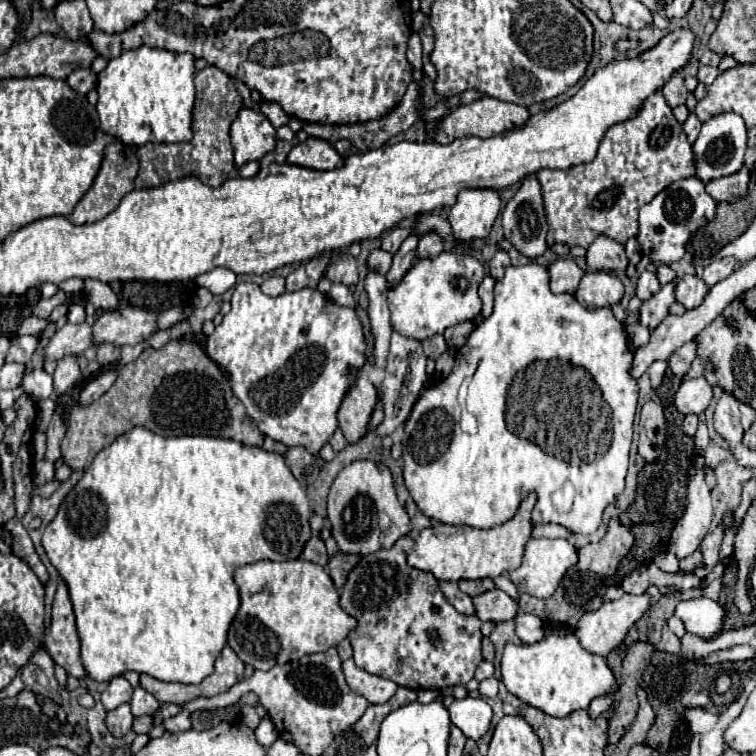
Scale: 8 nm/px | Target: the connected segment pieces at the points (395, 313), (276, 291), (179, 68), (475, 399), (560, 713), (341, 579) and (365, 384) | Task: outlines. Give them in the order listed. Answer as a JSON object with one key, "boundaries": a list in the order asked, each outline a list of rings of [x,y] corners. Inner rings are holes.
{"boundaries":[[[[442,251],[436,259],[418,259],[400,283],[388,289],[392,329],[400,335],[408,335],[410,339],[424,341],[436,333],[444,333],[444,329],[456,323],[474,319],[482,309],[478,285],[484,275],[484,265],[468,253]]],[[[272,275],[272,277],[266,279],[260,287],[262,287],[262,291],[264,291],[266,295],[270,295],[270,297],[278,297],[278,295],[282,295],[282,293],[286,291],[286,287],[284,287],[284,277],[280,277],[280,275]]],[[[138,47],[124,51],[120,57],[108,61],[108,67],[98,73],[98,115],[100,129],[112,137],[118,137],[126,145],[146,143],[178,143],[192,139],[192,107],[194,107],[194,55],[172,53],[156,47]]],[[[530,263],[530,265],[524,265],[524,267],[512,267],[510,265],[506,269],[504,279],[496,281],[492,315],[486,317],[472,331],[466,345],[458,351],[452,375],[446,377],[444,381],[440,381],[438,385],[432,385],[428,389],[424,389],[424,393],[420,395],[418,403],[414,405],[410,417],[406,419],[406,439],[402,439],[402,445],[404,445],[404,455],[402,455],[404,457],[404,481],[406,481],[406,487],[412,495],[412,499],[416,501],[418,509],[426,517],[438,519],[440,523],[490,529],[490,527],[502,525],[508,519],[512,519],[516,515],[516,509],[518,509],[520,501],[526,497],[526,493],[534,491],[538,495],[538,503],[532,511],[534,525],[538,525],[538,523],[558,523],[558,525],[564,525],[566,529],[570,529],[572,533],[584,533],[584,535],[594,533],[598,529],[598,525],[602,523],[602,513],[604,513],[606,505],[610,505],[624,491],[624,477],[628,473],[632,423],[634,423],[636,399],[638,399],[638,383],[636,383],[636,379],[632,379],[630,369],[632,369],[632,353],[628,349],[628,337],[624,333],[622,323],[616,321],[616,317],[612,315],[610,307],[588,311],[586,307],[582,307],[574,299],[574,295],[554,295],[550,291],[548,267],[544,267],[544,265],[538,265],[538,263]],[[468,375],[474,375],[472,383],[468,387],[468,405],[466,405],[466,407],[470,407],[470,413],[472,415],[498,415],[496,421],[478,423],[478,433],[476,435],[464,433],[460,429],[460,405],[456,401],[458,389]]],[[[546,633],[544,639],[534,645],[512,645],[512,643],[506,645],[504,655],[502,655],[502,681],[504,681],[506,689],[510,693],[514,693],[518,699],[522,699],[524,703],[528,703],[552,717],[564,717],[564,715],[570,715],[572,711],[588,709],[592,699],[614,693],[618,689],[618,681],[602,655],[592,655],[586,649],[582,649],[574,635],[556,637],[552,633]]],[[[338,553],[336,557],[330,559],[328,567],[330,567],[330,577],[332,577],[336,589],[342,589],[344,587],[348,573],[356,567],[358,561],[360,561],[358,555],[346,555],[346,553]]],[[[366,363],[358,371],[356,385],[346,393],[342,407],[338,411],[338,423],[348,443],[358,443],[366,435],[368,421],[378,401],[378,393],[368,379],[368,371],[370,371],[370,365]]]]}

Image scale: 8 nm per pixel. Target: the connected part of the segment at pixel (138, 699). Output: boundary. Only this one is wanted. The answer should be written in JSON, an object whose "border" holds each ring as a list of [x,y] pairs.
{"border":[[[136,687],[136,689],[134,689],[134,697],[132,697],[130,705],[132,705],[132,715],[134,715],[134,717],[152,715],[152,713],[160,707],[160,703],[156,701],[156,697],[150,695],[148,691],[144,691],[142,687]]]}

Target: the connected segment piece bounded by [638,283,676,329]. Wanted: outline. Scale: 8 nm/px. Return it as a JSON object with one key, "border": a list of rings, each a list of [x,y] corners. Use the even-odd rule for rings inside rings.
{"border":[[[668,283],[656,295],[652,295],[652,299],[648,299],[640,305],[638,321],[642,325],[646,325],[648,329],[656,329],[664,321],[664,317],[668,315],[668,307],[674,301],[676,301],[674,299],[674,283]]]}

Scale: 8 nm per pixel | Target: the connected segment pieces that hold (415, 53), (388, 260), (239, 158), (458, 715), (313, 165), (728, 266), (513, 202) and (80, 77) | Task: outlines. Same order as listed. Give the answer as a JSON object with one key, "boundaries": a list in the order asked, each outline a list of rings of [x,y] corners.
{"boundaries":[[[[412,33],[410,35],[410,41],[408,41],[408,61],[412,63],[414,69],[422,69],[422,43],[420,43],[420,37],[418,33]]],[[[376,249],[368,257],[368,269],[376,271],[380,275],[386,275],[388,269],[390,269],[390,265],[392,265],[392,253],[388,253],[384,249]]],[[[240,107],[230,127],[230,139],[234,147],[236,167],[248,161],[258,161],[266,153],[274,151],[278,143],[272,123],[262,113],[250,107]]],[[[456,699],[450,707],[450,719],[452,723],[462,729],[462,733],[474,741],[478,741],[488,729],[492,719],[492,707],[484,699]]],[[[308,137],[304,143],[298,143],[290,155],[288,163],[292,165],[302,165],[318,171],[328,171],[344,165],[344,157],[334,149],[330,141]]],[[[724,257],[724,259],[712,261],[712,263],[710,263],[708,267],[704,267],[704,271],[702,271],[702,279],[704,279],[704,283],[706,283],[708,287],[712,287],[712,285],[716,285],[718,281],[726,279],[728,275],[732,275],[732,271],[734,271],[734,263],[736,263],[734,257]]],[[[534,175],[526,177],[518,193],[508,201],[504,213],[502,213],[502,225],[504,225],[504,237],[512,243],[514,249],[518,249],[526,257],[540,257],[548,245],[546,245],[546,233],[548,223],[544,215],[544,203],[542,203],[542,189]]],[[[76,69],[66,81],[74,91],[88,93],[96,87],[96,73],[90,71],[90,69]]]]}

